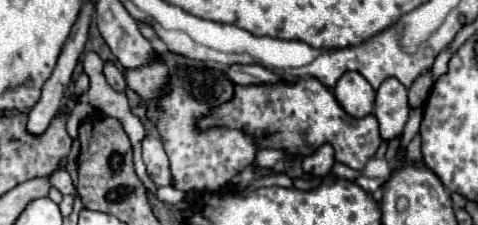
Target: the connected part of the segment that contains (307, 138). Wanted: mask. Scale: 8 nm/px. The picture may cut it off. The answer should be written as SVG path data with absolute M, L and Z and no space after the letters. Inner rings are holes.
M302 78L296 84L274 84L264 88L236 86L234 100L212 110L208 118L200 120L202 128L212 124L238 128L256 136L262 148L282 148L288 156L308 156L324 142L330 142L336 152L336 162L354 170L362 170L382 142L374 114L364 118L348 116L336 102L334 94L316 78Z

